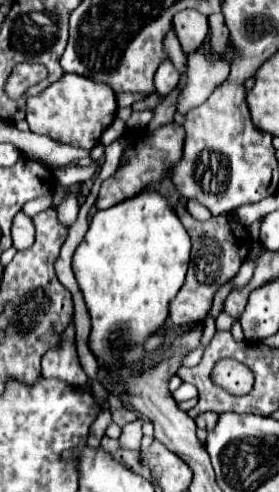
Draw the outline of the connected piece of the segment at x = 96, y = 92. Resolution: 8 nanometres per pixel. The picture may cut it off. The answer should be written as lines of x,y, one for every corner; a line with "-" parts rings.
65,73
59,81
51,83
47,91
27,99
25,119
33,133
47,135
81,149
93,149
95,143
99,143
101,133
113,123
115,111
117,101
113,89
87,77

